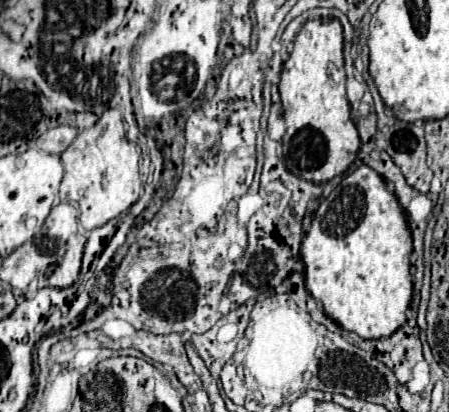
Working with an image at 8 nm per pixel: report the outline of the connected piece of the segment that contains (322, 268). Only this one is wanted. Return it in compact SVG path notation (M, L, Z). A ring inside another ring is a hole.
M359 166L357 170L353 170L349 176L343 178L343 182L321 202L319 210L313 214L313 222L311 222L311 230L305 234L303 242L301 242L301 260L305 264L305 286L309 290L309 294L323 304L323 310L325 314L335 320L343 330L347 332L355 332L359 334L361 338L365 340L377 340L377 338L387 338L391 336L397 328L401 328L407 320L405 312L411 304L411 288L413 288L413 282L411 282L411 262L409 262L409 256L413 252L413 244L411 244L411 230L407 226L407 218L405 218L405 212L403 208L399 206L395 194L391 194L385 186L385 180L381 180L381 176L377 176L377 172L373 172L369 166Z

